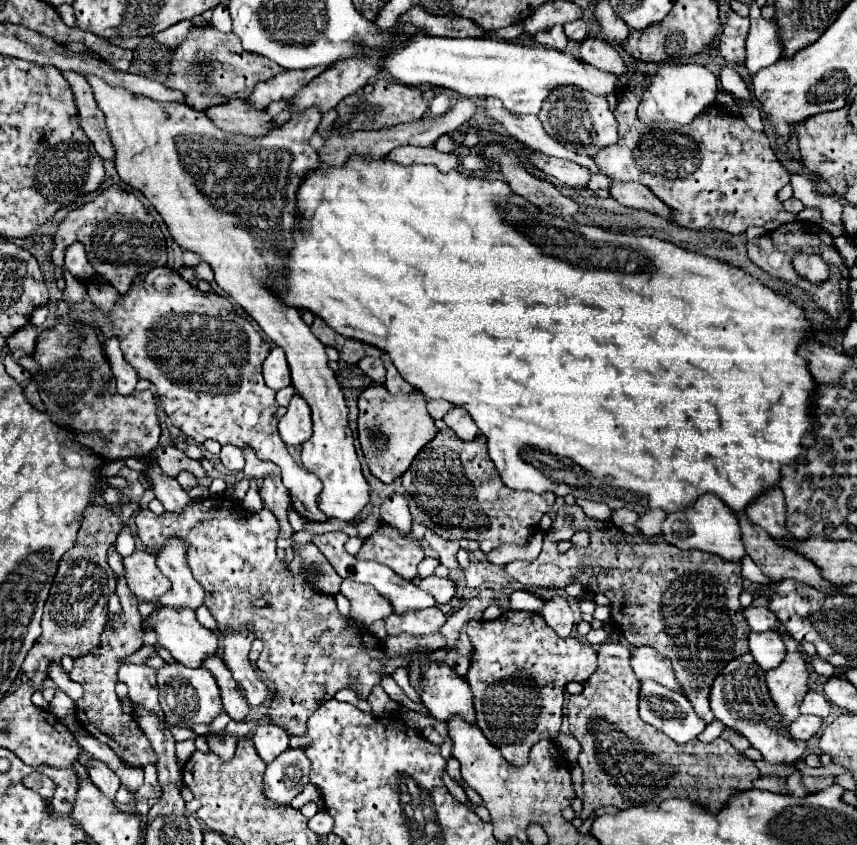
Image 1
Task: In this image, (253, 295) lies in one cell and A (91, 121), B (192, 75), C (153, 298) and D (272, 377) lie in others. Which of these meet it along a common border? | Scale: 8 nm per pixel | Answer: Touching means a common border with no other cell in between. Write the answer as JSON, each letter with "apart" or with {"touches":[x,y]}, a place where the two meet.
{"A":{"touches":[103,116]},"B":{"touches":[192,108]},"C":{"touches":[319,491]},"D":{"touches":[287,363]}}

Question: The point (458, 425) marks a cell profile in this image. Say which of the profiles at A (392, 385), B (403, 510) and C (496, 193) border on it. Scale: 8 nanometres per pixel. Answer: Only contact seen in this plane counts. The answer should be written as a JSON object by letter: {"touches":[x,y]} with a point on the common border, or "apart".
{"A":"apart","B":"apart","C":{"touches":[469,416]}}

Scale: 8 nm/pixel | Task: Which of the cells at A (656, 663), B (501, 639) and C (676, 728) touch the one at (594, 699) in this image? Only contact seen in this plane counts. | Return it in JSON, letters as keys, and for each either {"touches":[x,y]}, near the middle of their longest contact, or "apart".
{"A":{"touches":[632,666]},"B":{"touches":[596,665]},"C":{"touches":[654,726]}}

